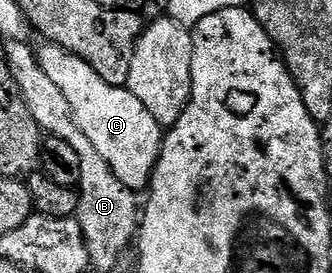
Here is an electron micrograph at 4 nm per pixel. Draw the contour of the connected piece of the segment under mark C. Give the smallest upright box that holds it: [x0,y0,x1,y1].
[36,44,164,192]

